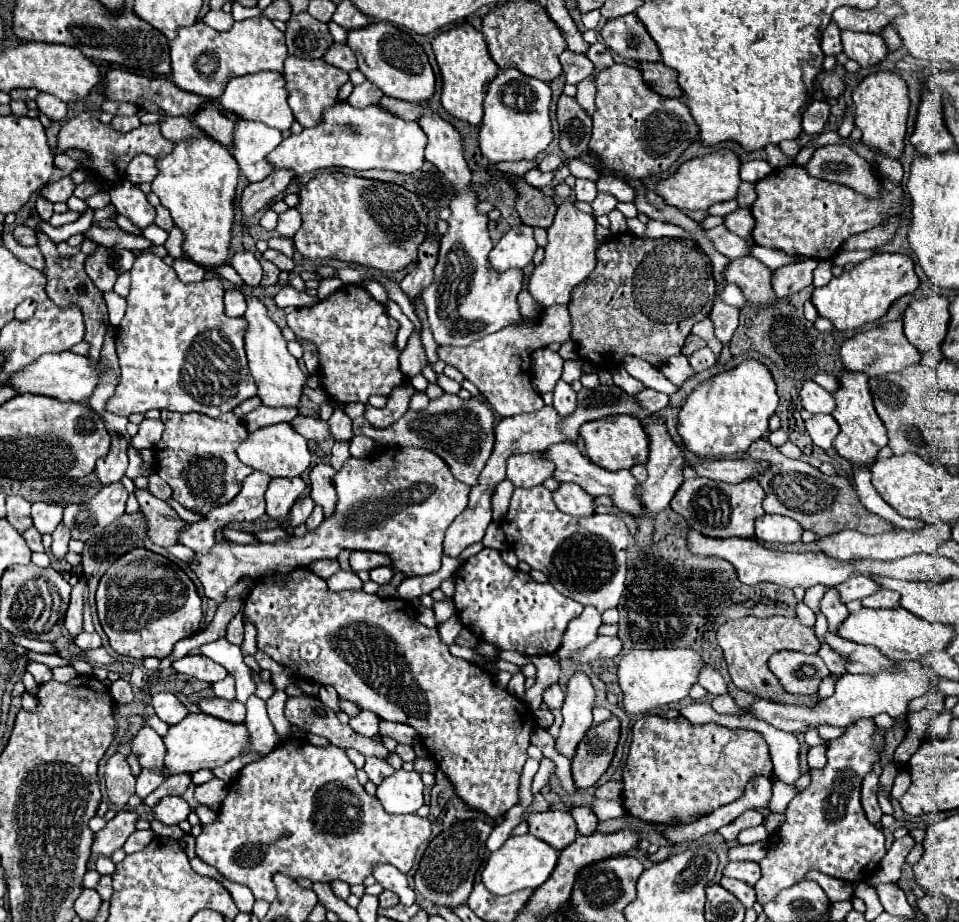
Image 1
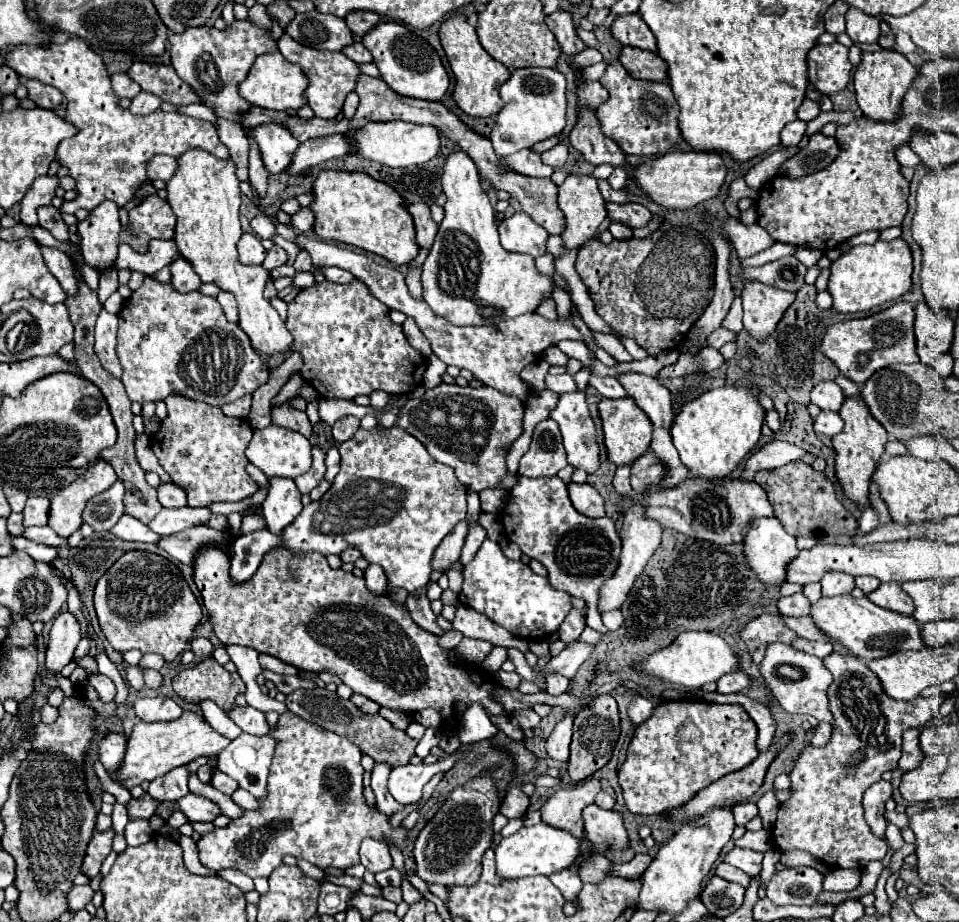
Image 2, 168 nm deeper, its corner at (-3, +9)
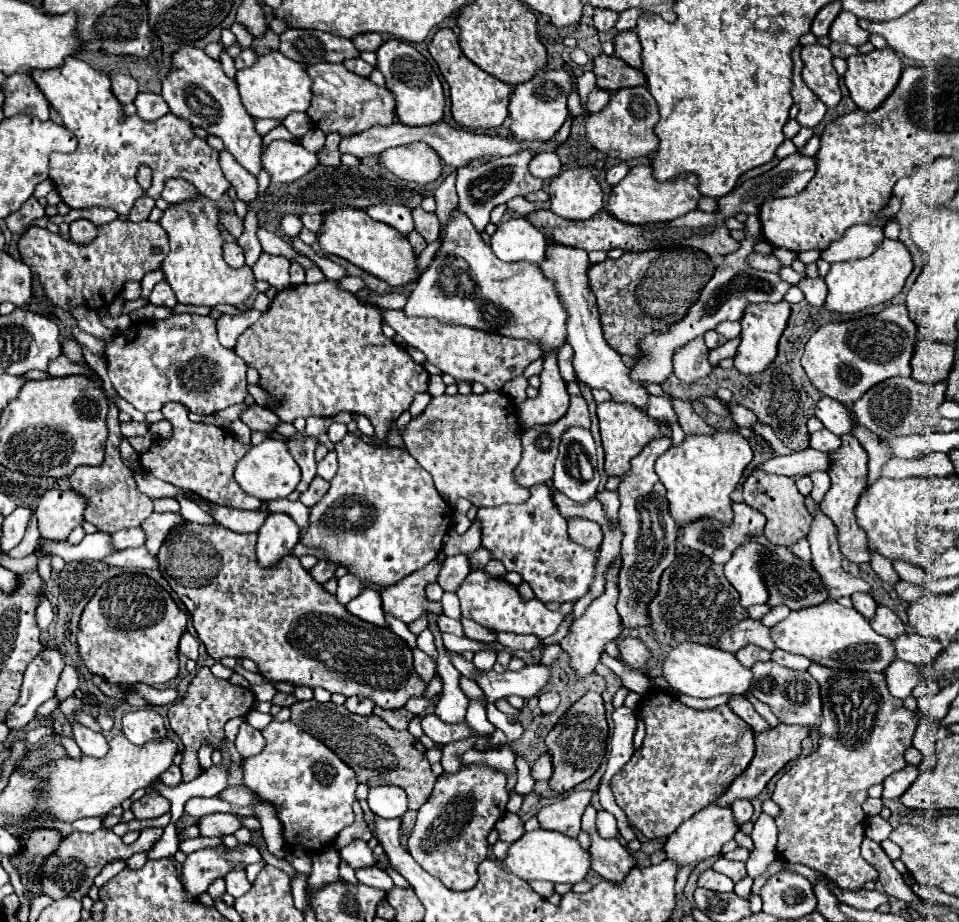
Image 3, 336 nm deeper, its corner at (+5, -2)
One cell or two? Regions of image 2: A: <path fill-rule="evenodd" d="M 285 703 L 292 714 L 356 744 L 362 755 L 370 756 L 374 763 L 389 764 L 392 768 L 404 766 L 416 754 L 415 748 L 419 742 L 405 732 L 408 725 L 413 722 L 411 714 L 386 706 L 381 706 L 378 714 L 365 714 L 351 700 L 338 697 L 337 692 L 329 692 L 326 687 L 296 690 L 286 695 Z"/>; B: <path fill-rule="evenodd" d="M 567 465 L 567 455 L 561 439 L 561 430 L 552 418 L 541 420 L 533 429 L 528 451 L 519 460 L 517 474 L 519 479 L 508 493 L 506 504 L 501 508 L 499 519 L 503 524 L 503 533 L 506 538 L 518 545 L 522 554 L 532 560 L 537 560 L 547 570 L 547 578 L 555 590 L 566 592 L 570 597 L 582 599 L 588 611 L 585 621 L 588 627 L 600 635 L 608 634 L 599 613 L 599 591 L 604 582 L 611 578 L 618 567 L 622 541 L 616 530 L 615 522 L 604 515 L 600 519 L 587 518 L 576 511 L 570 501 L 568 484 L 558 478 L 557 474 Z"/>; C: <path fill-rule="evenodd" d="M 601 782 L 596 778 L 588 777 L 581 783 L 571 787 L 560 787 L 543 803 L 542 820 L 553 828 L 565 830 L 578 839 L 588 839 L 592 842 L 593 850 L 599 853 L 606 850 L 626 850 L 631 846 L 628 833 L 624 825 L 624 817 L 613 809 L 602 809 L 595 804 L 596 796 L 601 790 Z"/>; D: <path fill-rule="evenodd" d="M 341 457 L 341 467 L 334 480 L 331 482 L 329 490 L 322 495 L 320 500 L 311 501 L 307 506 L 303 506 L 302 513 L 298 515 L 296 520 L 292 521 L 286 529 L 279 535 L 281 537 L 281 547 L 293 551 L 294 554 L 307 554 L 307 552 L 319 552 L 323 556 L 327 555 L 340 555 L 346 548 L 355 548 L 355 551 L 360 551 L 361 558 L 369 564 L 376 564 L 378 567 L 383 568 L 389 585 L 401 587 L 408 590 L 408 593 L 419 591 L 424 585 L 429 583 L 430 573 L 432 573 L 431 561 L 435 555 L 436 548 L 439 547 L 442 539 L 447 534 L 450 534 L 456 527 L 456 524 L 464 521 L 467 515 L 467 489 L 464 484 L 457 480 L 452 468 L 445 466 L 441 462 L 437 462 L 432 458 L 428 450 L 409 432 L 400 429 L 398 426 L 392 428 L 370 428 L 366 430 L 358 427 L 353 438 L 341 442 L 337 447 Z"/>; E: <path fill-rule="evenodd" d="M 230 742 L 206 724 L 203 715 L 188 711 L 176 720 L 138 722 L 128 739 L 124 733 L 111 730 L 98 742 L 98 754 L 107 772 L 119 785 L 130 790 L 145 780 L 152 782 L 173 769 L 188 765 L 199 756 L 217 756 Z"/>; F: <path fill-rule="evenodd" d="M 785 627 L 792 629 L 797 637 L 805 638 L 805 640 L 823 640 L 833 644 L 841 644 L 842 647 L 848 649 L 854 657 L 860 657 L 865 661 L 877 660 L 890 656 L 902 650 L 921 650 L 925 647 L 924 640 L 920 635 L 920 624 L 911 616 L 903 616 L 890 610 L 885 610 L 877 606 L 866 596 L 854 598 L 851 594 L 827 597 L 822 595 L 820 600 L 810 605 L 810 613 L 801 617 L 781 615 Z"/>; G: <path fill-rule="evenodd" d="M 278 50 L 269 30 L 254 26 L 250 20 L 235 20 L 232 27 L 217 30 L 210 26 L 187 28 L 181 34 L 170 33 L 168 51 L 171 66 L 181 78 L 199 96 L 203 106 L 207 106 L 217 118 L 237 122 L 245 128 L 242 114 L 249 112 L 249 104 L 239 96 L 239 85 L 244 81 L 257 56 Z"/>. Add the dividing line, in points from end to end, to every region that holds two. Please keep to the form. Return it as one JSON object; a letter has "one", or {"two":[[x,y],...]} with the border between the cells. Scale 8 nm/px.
{"A":{"two":[[378,713],[391,723],[404,731]]},"B":{"two":[[519,476],[538,477],[556,476]]},"C":{"two":[[594,803],[590,803],[581,812],[584,837]]},"D":"one","E":{"two":[[127,739],[122,762],[113,775]]},"F":{"two":[[809,615],[811,621],[831,641]]},"G":"one"}

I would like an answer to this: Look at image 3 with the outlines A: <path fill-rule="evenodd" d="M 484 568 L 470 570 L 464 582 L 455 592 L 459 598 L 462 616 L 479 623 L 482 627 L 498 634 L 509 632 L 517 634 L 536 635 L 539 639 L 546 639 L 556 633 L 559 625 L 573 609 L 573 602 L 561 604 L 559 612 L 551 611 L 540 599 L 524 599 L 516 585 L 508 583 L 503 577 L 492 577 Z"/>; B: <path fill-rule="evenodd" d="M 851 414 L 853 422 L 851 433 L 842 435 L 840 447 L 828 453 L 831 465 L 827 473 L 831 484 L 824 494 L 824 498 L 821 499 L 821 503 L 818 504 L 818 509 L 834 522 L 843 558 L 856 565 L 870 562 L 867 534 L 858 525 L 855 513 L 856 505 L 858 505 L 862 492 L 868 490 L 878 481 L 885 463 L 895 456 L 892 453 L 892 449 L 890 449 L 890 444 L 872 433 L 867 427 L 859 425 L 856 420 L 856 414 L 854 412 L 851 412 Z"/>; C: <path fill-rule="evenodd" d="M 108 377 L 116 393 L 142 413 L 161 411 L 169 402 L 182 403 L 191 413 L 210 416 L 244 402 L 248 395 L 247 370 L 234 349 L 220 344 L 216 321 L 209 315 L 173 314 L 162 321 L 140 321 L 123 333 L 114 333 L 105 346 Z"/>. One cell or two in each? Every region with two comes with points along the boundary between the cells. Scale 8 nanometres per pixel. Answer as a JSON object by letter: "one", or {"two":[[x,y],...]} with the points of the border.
{"A":"one","B":{"two":[[851,432],[868,455],[865,489]]},"C":"one"}

